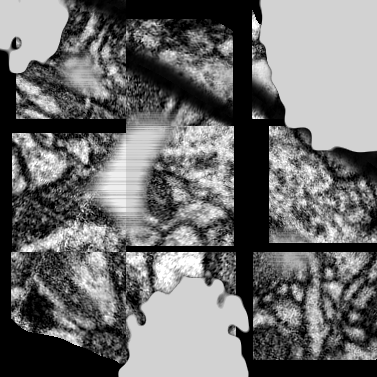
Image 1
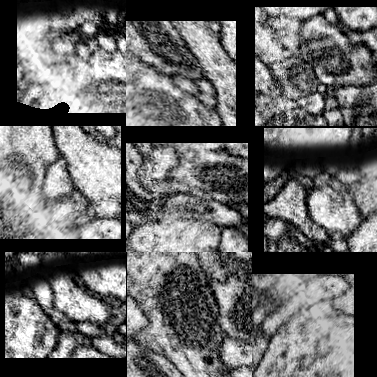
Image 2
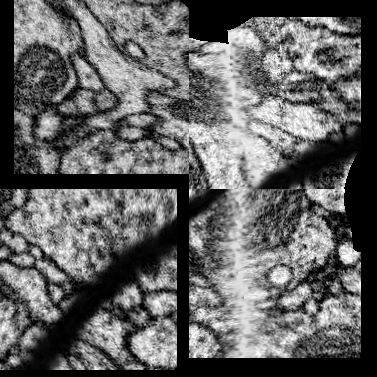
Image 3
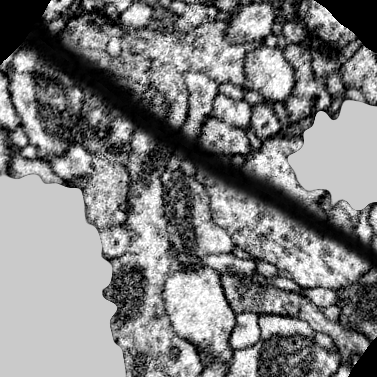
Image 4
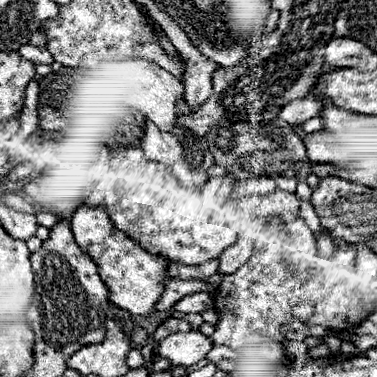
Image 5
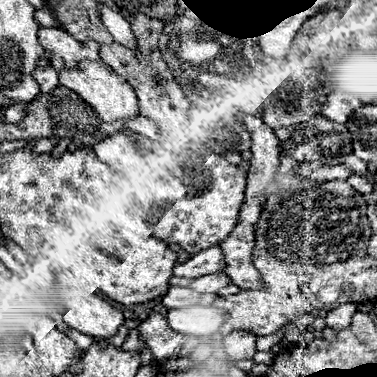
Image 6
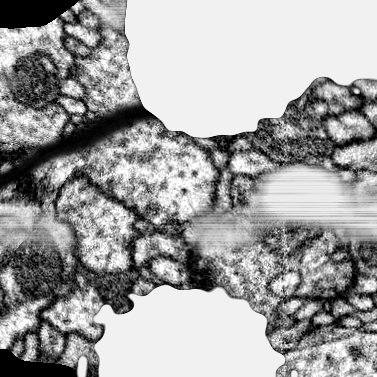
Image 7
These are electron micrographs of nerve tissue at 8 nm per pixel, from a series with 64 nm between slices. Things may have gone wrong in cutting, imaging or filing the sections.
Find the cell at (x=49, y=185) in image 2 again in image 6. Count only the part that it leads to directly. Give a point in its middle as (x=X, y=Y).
(x=46, y=77)

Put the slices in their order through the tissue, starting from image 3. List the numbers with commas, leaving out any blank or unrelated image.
3, 2, 4, 6, 1, 7, 5

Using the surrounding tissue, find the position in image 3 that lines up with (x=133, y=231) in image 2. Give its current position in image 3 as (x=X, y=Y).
(x=263, y=104)

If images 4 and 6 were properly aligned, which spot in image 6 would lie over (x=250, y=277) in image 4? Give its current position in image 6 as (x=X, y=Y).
(x=64, y=125)

